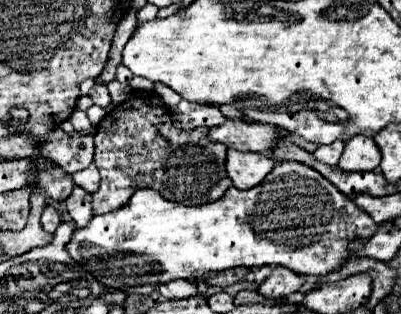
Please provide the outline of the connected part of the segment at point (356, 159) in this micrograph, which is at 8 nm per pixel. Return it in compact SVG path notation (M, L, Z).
M357 135L347 141L345 151L339 161L339 169L343 171L373 171L381 161L381 151L373 137Z

